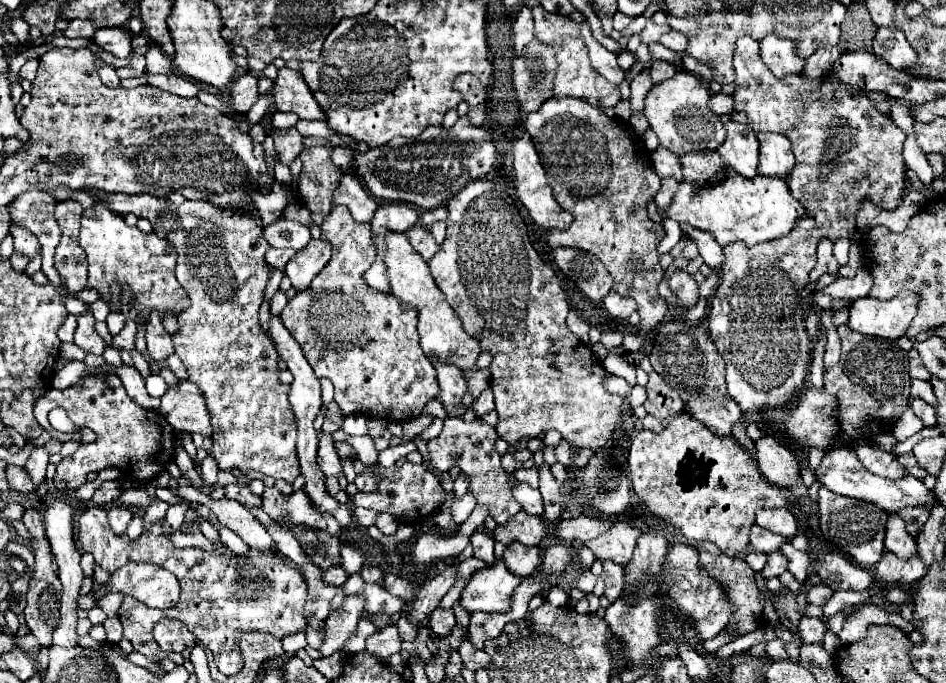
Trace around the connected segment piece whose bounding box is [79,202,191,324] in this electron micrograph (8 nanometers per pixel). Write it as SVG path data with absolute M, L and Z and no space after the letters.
M95 202L93 208L83 210L81 220L81 248L87 254L89 262L89 280L87 288L99 292L99 298L105 302L111 302L111 286L117 282L121 288L127 284L131 294L137 298L133 310L137 312L135 322L147 324L149 314L153 310L159 312L159 316L167 314L181 314L185 308L189 308L189 296L181 288L181 284L175 278L175 260L177 254L173 246L159 238L157 234L143 234L137 226L127 226L123 218L115 212L111 212L103 202Z

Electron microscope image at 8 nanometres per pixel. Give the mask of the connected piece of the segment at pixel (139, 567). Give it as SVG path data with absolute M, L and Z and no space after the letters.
M129 562L117 570L109 584L99 586L93 598L99 600L109 592L121 592L147 604L149 608L173 608L179 600L179 582L165 568L151 562Z

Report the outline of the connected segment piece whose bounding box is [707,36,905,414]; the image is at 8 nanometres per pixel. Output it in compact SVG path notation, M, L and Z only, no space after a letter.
M739 38L737 42L737 50L735 50L735 58L733 58L733 66L735 66L735 72L737 72L737 90L733 94L733 100L735 100L735 110L737 112L745 112L749 116L749 126L753 128L756 133L759 132L775 132L779 134L785 134L791 144L793 144L793 154L795 154L795 166L793 170L789 172L789 178L785 178L785 184L789 186L789 192L793 194L795 200L801 202L801 206L807 210L803 218L799 218L795 222L795 228L785 234L783 238L775 238L775 240L767 240L767 242L761 242L761 244L755 244L755 246L743 246L743 242L731 242L727 246L723 246L723 264L721 264L721 282L717 286L717 292L711 300L711 308L709 308L709 314L707 314L707 324L709 324L709 334L711 338L715 340L715 346L717 350L721 352L723 360L725 360L725 368L727 368L727 392L731 394L731 398L735 398L735 402L739 404L739 408L745 412L745 414L763 414L765 410L785 410L793 400L795 396L799 396L799 392L803 390L803 384L805 384L805 376L809 372L809 362L811 362L811 340L809 340L809 334L807 334L807 328L805 328L805 308L801 304L801 298L799 298L799 290L805 288L809 284L809 272L811 268L815 266L815 246L819 244L819 238L823 236L831 236L831 240L839 240L841 236L847 236L851 232L855 232L855 214L857 214L857 208L859 208L859 202L863 200L871 200L875 206L889 206L889 210L897 208L899 202L901 202L901 192L903 192L903 176L905 176L905 162L903 162L903 142L905 142L905 132L901 128L895 126L895 122L887 116L883 116L875 106L873 102L863 96L863 94L857 94L861 88L855 88L855 86L843 86L831 72L823 74L821 78L807 78L803 74L799 76L789 76L789 78L775 78L767 66L763 66L761 58L759 58L759 44L753 40L753 38Z

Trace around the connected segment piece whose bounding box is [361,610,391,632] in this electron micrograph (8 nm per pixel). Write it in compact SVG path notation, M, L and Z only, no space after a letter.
M363 610L361 618L367 618L367 620L371 620L371 622L375 624L377 632L379 632L379 630L383 630L383 628L387 628L387 626L391 624L391 616L389 616L389 614L383 614L383 612L377 612L377 614L369 614L367 610Z

